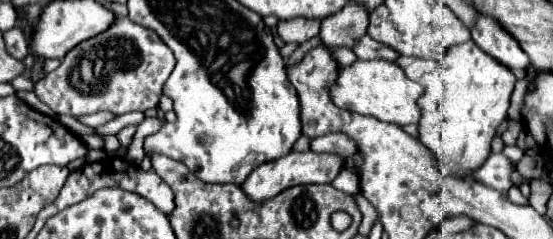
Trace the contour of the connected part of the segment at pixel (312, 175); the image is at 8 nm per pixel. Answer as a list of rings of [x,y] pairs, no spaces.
[[[291,150],[287,156],[281,156],[277,160],[265,162],[259,168],[255,168],[253,174],[249,174],[249,178],[245,180],[243,190],[249,194],[251,200],[263,202],[297,184],[331,184],[335,180],[335,176],[341,172],[343,164],[345,164],[343,158],[339,158],[337,154],[329,154],[329,152],[317,154],[313,150],[307,150],[307,152]]]

